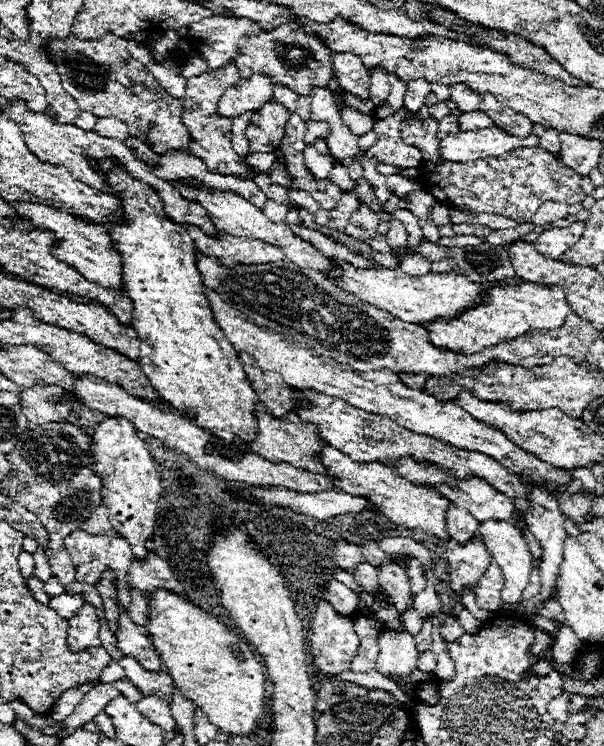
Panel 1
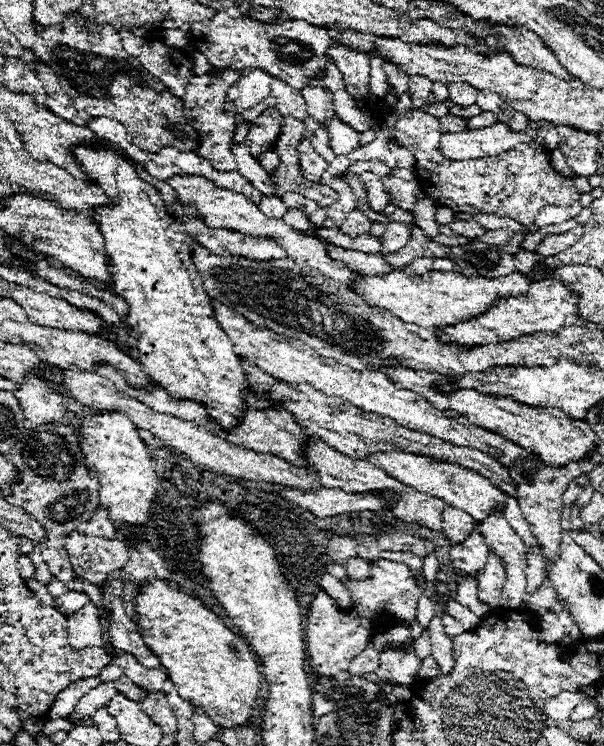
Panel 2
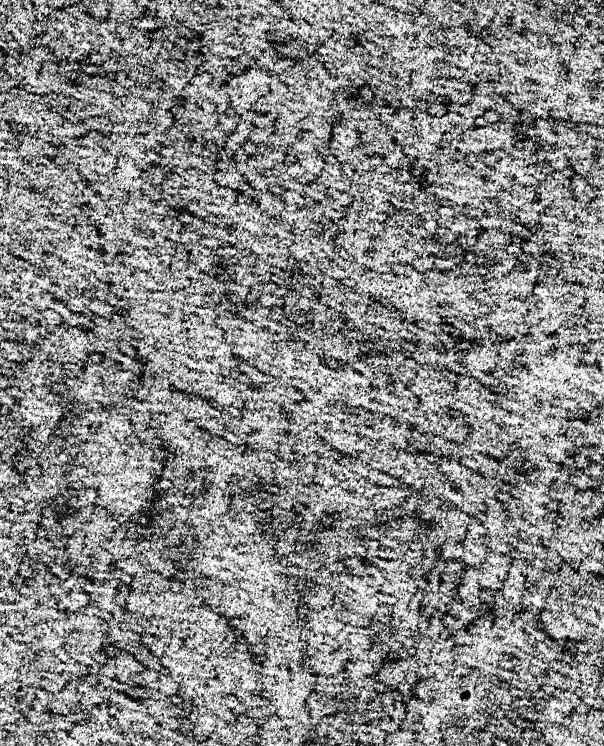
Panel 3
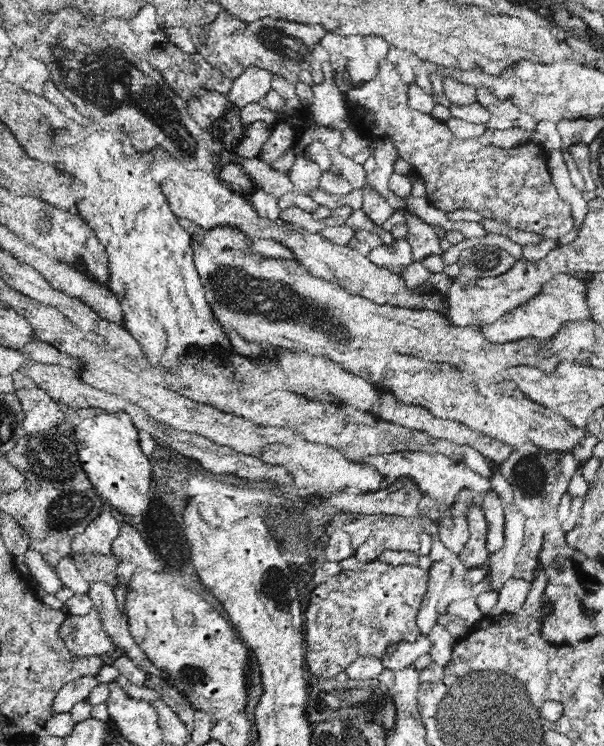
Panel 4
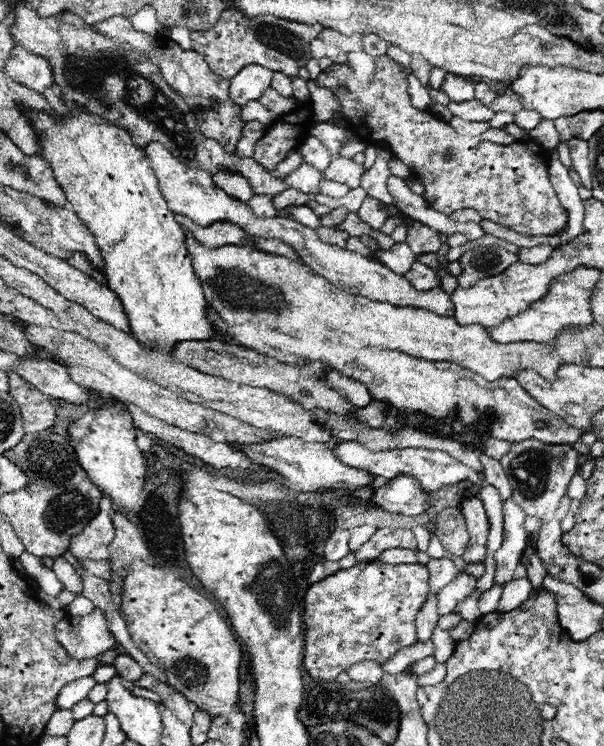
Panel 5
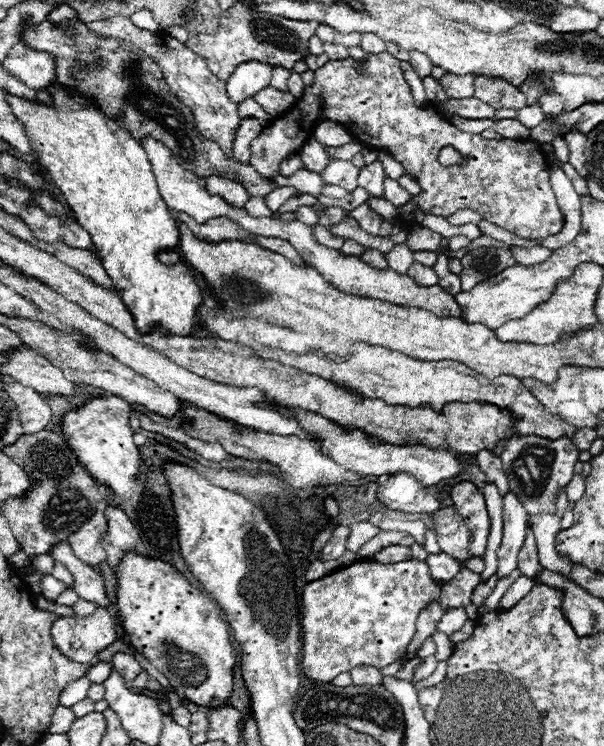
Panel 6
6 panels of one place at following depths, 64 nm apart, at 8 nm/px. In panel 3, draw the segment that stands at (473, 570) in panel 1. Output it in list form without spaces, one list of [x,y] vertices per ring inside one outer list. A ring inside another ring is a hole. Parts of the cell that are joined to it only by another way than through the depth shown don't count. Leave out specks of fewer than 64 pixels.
[[[472,514],[468,536],[464,540],[464,550],[460,552],[458,560],[464,566],[478,566],[486,560],[486,554],[488,554],[488,548],[486,548],[486,532],[484,532],[482,518],[478,514]]]

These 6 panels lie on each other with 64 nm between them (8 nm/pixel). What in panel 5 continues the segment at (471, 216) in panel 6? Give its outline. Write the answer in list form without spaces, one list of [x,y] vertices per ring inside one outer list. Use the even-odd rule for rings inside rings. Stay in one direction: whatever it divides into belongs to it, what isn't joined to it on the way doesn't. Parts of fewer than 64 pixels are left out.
[[[458,210],[456,214],[450,216],[454,222],[480,222],[480,214],[476,214],[476,210]]]

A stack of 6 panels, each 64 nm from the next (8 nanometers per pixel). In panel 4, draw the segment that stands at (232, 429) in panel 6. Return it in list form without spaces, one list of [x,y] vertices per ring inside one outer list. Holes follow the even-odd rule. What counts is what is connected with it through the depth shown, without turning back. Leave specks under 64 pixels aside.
[[[296,438],[290,446],[284,446],[278,442],[278,444],[270,444],[270,446],[262,448],[260,460],[264,464],[282,466],[286,470],[286,474],[292,476],[292,482],[298,492],[316,490],[316,494],[330,494],[338,488],[348,488],[348,486],[370,490],[370,486],[374,486],[382,480],[380,474],[376,474],[370,466],[352,464],[344,458],[344,454],[340,450],[336,450],[328,444],[312,444],[312,442],[306,442],[304,438]]]

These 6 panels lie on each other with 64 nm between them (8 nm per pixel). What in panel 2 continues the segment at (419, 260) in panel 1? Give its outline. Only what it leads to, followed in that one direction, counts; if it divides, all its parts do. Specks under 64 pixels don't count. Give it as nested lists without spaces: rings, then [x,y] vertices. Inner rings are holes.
[[[416,258],[416,260],[412,260],[408,266],[406,266],[406,270],[410,270],[410,272],[414,272],[414,274],[426,274],[426,272],[430,272],[432,270],[432,258]]]

